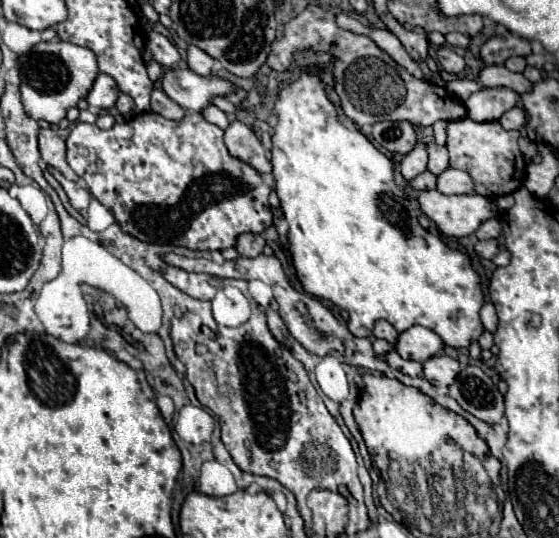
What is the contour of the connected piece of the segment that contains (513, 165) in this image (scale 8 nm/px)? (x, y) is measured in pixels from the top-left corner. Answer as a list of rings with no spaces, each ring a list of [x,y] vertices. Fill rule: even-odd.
[[[469,117],[463,121],[451,121],[447,125],[447,149],[449,165],[469,173],[475,183],[475,193],[483,197],[501,197],[513,193],[523,185],[525,159],[517,145],[519,131],[505,131],[499,121],[477,123]]]

